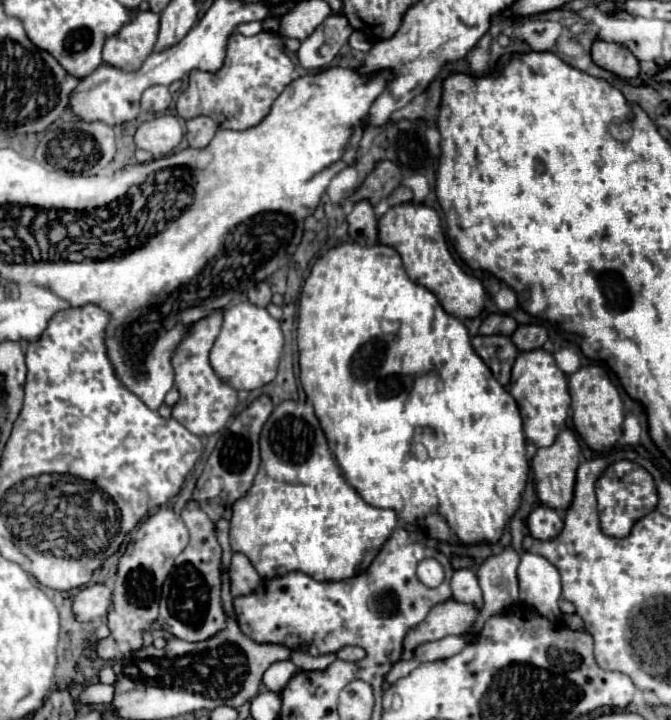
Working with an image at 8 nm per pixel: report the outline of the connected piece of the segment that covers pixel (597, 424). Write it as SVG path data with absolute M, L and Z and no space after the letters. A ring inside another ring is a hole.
M587 365L569 375L569 393L571 393L571 409L573 409L573 425L583 437L583 441L593 451L609 451L617 439L623 435L623 401L609 379L607 371L599 365Z

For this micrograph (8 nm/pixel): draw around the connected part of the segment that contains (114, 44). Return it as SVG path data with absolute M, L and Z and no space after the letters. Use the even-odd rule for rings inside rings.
M131 9L131 21L105 41L103 61L119 69L139 69L153 51L159 33L159 13Z

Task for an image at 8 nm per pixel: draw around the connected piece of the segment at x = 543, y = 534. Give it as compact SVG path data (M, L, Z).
M537 507L529 515L529 533L537 539L553 539L563 529L563 517L551 507Z

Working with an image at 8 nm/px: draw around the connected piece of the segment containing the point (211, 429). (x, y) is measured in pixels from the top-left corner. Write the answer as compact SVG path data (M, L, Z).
M215 309L203 319L195 321L187 329L187 335L177 345L171 357L171 363L175 369L175 387L181 395L177 405L173 407L173 419L177 419L181 425L185 425L195 435L211 435L223 429L239 401L237 391L231 385L227 385L223 379L219 379L209 363L209 351L219 335L221 323L223 323L223 309Z

